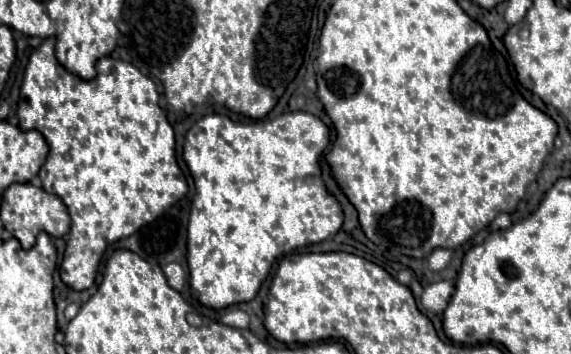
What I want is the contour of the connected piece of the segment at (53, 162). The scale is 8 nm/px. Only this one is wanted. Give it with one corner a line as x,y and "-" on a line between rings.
53,37
45,39
41,47
47,49
37,49
25,67
17,117
21,131
39,131
49,145
49,155
39,171
41,187
57,195
71,217
71,231
59,275
67,287
83,291
93,285
107,247
123,237
131,237
143,225
163,215
185,197
188,185
177,165
173,129
165,119
165,111
159,107
157,87
149,77
131,63
103,57
95,65
97,77
83,81
57,63

